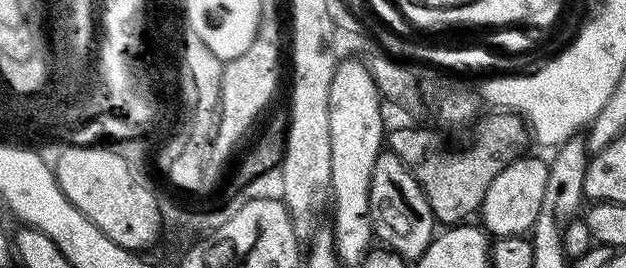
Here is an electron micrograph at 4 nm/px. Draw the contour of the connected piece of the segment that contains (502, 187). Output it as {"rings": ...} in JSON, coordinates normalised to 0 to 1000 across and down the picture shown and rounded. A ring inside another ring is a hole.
{"rings":[[[845,586],[826,590],[808,634],[797,642],[791,672],[784,672],[765,787],[767,840],[783,877],[794,888],[808,888],[824,873],[839,881],[858,832],[858,810],[867,776],[867,716],[874,716],[877,604],[872,593]]]}

